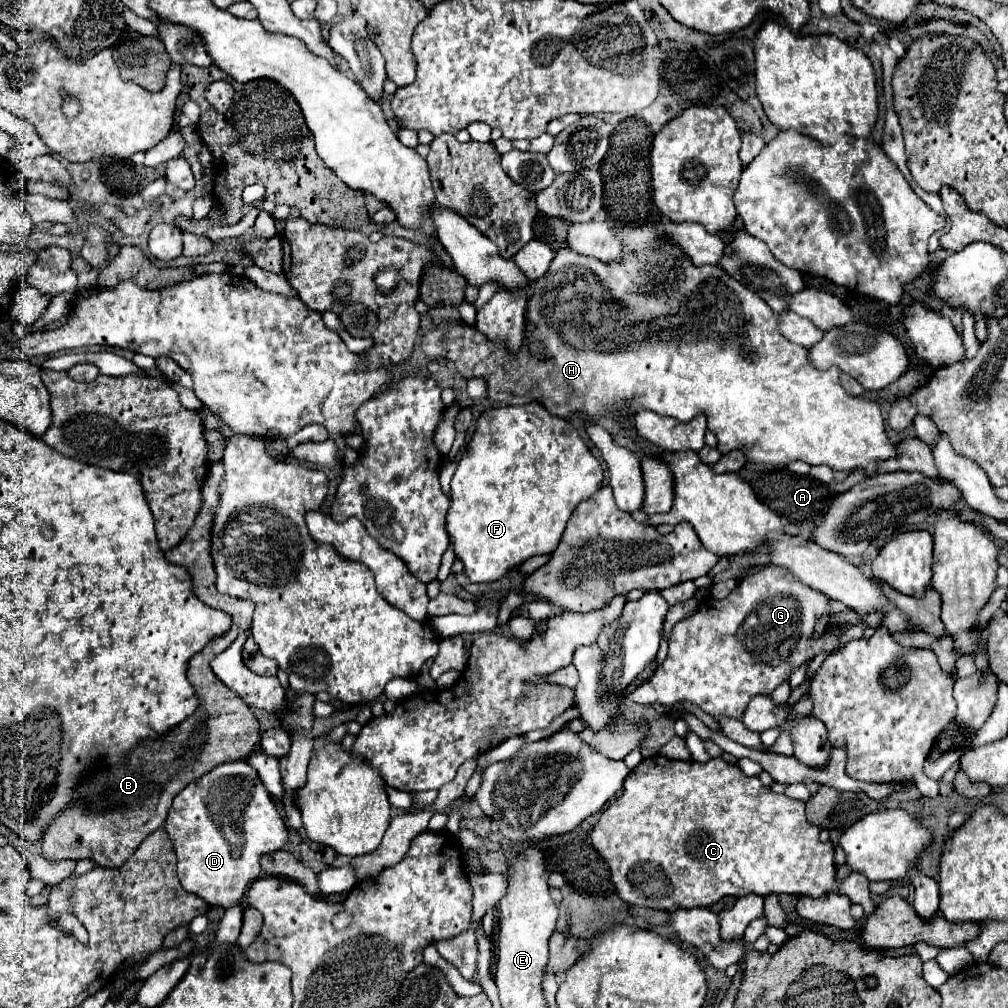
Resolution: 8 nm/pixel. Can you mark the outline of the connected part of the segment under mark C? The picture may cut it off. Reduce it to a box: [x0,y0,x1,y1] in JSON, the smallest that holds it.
[590,759,876,917]

